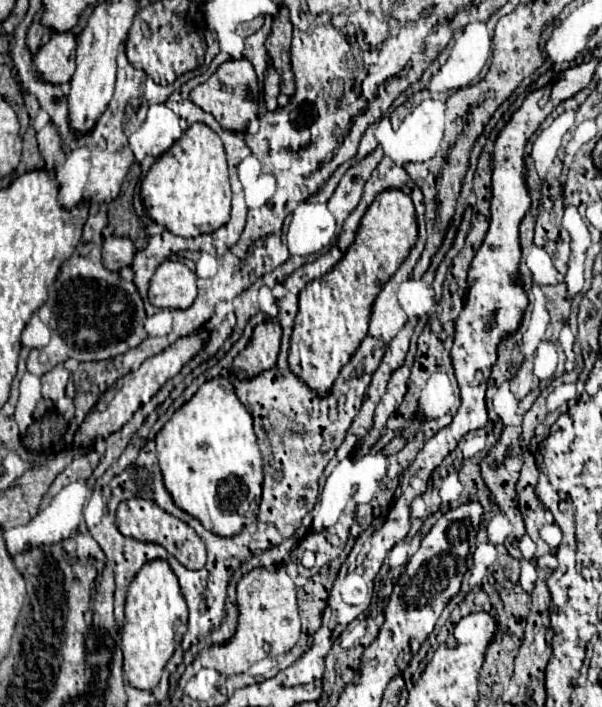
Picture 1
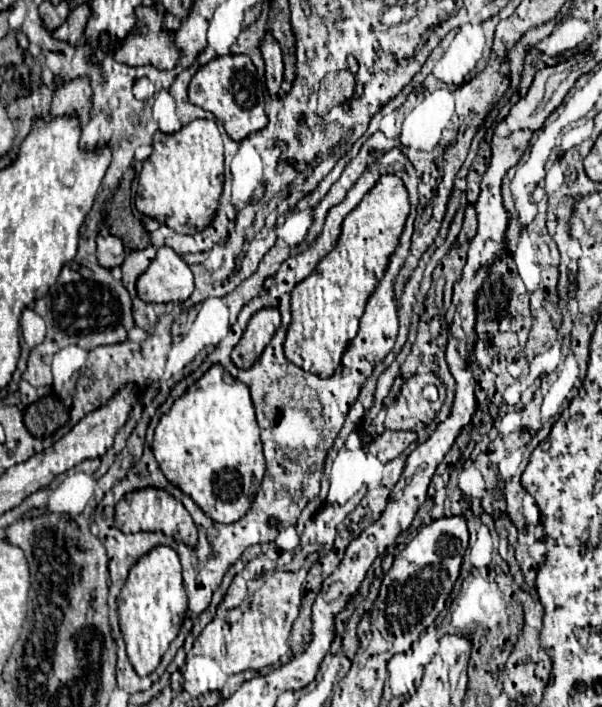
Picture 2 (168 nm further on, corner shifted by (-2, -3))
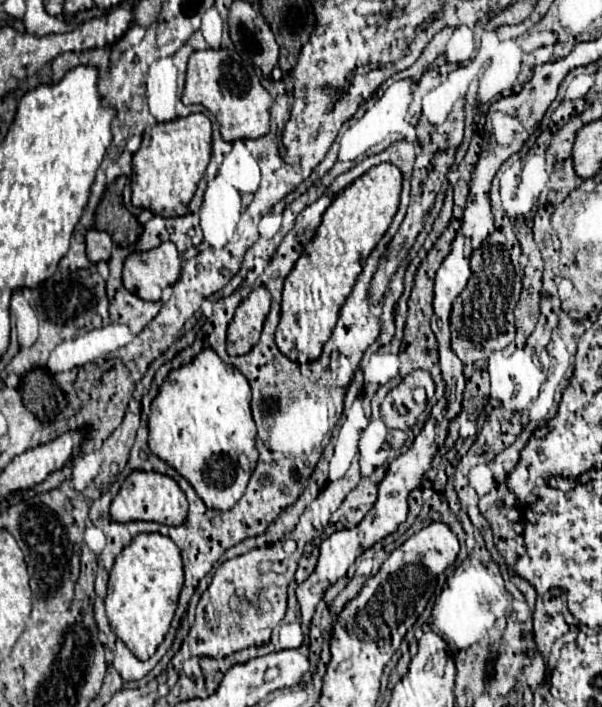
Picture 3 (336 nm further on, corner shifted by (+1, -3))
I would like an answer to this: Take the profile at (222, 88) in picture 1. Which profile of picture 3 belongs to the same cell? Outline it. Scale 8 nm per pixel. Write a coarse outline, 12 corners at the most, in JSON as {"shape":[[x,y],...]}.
{"shape":[[234,50],[194,52],[182,102],[228,142],[270,130],[272,98]]}

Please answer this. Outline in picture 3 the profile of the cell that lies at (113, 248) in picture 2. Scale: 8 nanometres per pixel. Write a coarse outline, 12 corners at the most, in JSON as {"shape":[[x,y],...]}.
{"shape":[[88,230],[90,262],[110,260],[114,242],[108,232]]}

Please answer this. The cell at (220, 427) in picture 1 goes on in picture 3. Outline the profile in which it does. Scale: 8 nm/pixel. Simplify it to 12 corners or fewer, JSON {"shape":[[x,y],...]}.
{"shape":[[202,350],[152,402],[150,452],[208,508],[254,472],[248,380]]}

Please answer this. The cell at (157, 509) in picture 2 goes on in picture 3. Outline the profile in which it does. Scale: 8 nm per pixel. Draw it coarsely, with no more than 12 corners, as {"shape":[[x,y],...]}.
{"shape":[[132,472],[110,506],[118,524],[182,526],[188,500],[172,478]]}

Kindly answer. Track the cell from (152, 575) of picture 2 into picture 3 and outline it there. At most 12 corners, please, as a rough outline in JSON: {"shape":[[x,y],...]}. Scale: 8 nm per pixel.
{"shape":[[138,534],[114,562],[106,614],[138,660],[162,644],[184,572]]}

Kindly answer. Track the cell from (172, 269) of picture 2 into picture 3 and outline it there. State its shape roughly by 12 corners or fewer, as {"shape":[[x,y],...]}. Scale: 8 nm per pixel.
{"shape":[[172,242],[132,252],[124,288],[142,300],[160,300],[182,274]]}

